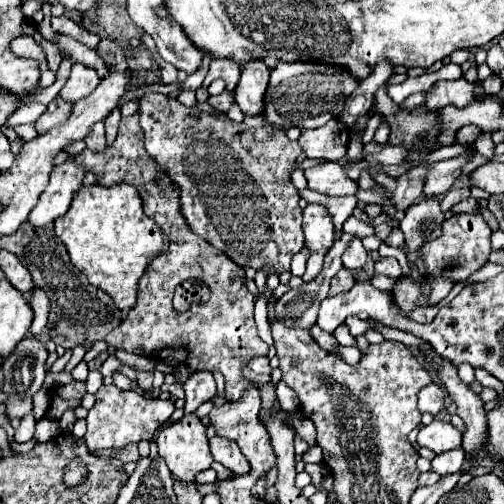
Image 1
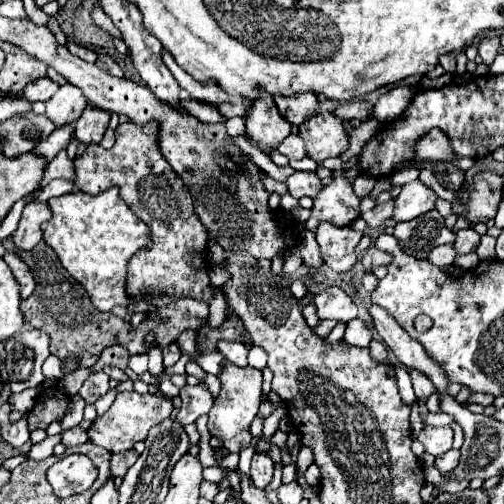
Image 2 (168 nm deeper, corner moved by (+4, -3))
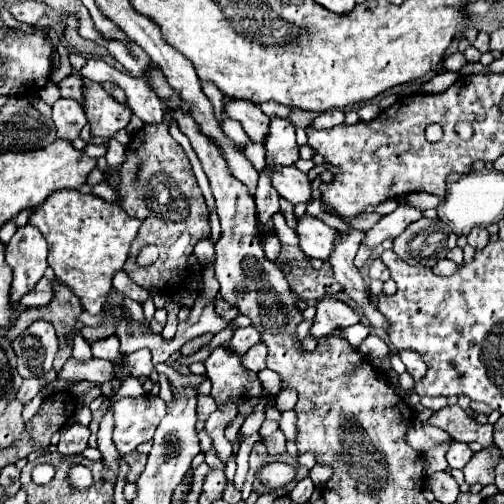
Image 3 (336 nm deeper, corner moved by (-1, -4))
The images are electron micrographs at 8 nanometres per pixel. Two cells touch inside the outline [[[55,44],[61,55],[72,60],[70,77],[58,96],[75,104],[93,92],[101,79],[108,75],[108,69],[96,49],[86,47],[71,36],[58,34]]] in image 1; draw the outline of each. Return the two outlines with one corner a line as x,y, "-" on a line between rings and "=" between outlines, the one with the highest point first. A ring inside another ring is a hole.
60,34
57,36
55,44
60,54
68,56
72,60
72,64
83,63
87,67
93,67
98,71
98,75
101,78
108,75
105,62
99,57
96,49
86,47
80,41
72,39
71,36
=
83,63
72,64
70,77
68,77
63,89
59,91
58,96
61,96
65,101
71,101
75,104
76,101
93,92
101,79
98,71
93,67
87,67

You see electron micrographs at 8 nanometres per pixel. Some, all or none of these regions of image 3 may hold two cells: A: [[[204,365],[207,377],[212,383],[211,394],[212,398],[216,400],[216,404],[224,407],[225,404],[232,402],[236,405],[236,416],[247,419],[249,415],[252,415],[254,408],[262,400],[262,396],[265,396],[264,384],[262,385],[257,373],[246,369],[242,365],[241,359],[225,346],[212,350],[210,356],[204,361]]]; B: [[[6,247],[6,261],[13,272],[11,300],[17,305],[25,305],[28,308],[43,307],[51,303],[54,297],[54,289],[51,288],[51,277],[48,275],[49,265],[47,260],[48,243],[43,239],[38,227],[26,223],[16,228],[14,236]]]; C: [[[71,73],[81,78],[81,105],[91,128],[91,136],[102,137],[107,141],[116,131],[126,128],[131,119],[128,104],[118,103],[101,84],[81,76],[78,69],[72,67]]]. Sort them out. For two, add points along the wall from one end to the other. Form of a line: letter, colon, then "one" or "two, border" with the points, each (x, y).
A: one
B: two, border (47, 274), (43, 275), (18, 300), (18, 303)
C: one

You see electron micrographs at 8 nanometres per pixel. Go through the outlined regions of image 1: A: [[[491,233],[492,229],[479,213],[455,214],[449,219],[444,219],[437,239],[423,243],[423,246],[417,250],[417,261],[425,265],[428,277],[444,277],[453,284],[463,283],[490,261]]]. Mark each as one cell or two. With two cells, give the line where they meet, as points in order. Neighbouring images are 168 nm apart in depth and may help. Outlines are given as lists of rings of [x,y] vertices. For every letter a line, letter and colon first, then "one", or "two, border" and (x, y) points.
A: one

